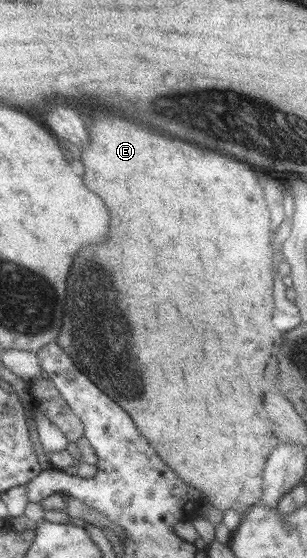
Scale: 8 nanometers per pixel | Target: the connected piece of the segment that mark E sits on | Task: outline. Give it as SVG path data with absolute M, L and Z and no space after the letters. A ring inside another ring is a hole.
M91 107L91 109L93 109L93 113L97 113L97 115L93 115L93 121L91 121L91 123L89 123L89 125L85 125L85 128L87 128L87 134L89 134L89 143L87 143L87 147L81 147L81 148L80 148L80 149L81 149L81 163L83 163L83 167L85 167L85 175L83 175L83 183L85 183L85 185L87 185L87 189L91 189L91 191L93 191L93 193L95 193L95 195L99 195L99 197L101 197L101 199L103 199L103 203L105 203L105 207L107 207L107 211L109 211L109 215L111 215L111 225L109 225L109 239L107 239L107 241L105 241L105 245L99 245L99 249L93 249L93 247L89 247L89 249L83 249L83 251L79 251L79 253L77 253L77 255L75 255L75 261L73 261L73 265L71 265L71 273L69 273L69 277L67 277L67 283L65 283L65 293L67 293L67 297L65 297L65 313L64 313L64 315L63 315L63 323L61 323L61 325L63 325L63 327L61 327L61 329L59 329L59 333L58 333L58 334L57 334L57 337L55 337L55 339L54 339L54 341L55 341L55 343L57 343L57 344L59 344L59 347L61 347L61 349L63 349L63 351L65 351L65 353L67 353L67 355L68 355L68 356L69 356L69 358L71 358L71 360L73 360L73 364L75 364L75 366L77 366L77 369L79 369L79 371L81 371L81 372L83 372L83 374L85 374L85 376L87 376L87 378L89 378L89 380L91 380L91 382L93 382L93 384L95 384L95 386L97 386L97 388L99 388L99 389L100 389L100 390L101 390L101 391L102 391L102 392L103 392L103 393L105 393L105 394L107 394L107 395L108 395L108 396L109 396L109 398L111 398L111 399L112 399L112 400L113 400L113 401L115 401L115 403L117 403L117 405L119 405L119 406L121 406L121 408L123 408L123 409L124 409L124 410L125 410L125 411L126 411L126 412L127 412L127 413L128 413L128 414L129 414L129 415L130 415L130 417L131 417L131 419L132 419L132 420L133 420L133 421L134 421L134 423L135 423L135 425L137 425L137 427L139 427L139 429L143 429L143 431L140 431L140 434L141 434L141 435L143 435L143 437L144 437L144 439L147 439L147 441L149 441L149 445L151 445L151 447L153 447L153 449L155 449L155 453L157 453L157 455L159 455L159 457L161 457L161 459L163 459L163 463L165 463L165 465L167 465L167 467L169 467L169 469L171 469L171 471L173 471L173 473L175 473L175 475L177 475L177 477L179 477L179 479L181 479L181 481L183 481L183 483L185 483L185 485L189 485L189 487L193 487L193 489L197 489L197 491L199 491L199 493L201 493L201 498L202 498L202 500L203 500L203 501L205 501L205 500L206 500L206 501L208 501L208 502L209 502L209 503L211 503L211 505L213 505L213 507L215 507L215 509L217 509L217 511L218 511L218 512L220 512L220 513L221 513L221 514L223 514L223 513L224 513L224 512L225 512L225 511L227 511L227 509L233 509L233 511L236 511L236 512L237 512L237 513L238 513L238 514L239 514L239 518L240 518L240 519L241 519L241 520L243 520L243 519L244 519L244 518L245 518L245 517L246 517L246 514L247 514L247 513L248 513L248 509L249 509L249 508L250 508L250 507L251 507L251 506L252 506L252 505L253 505L253 504L255 504L255 503L257 503L257 502L258 502L258 500L259 500L259 497L261 497L261 471L263 471L263 468L264 468L264 465L265 465L265 461L266 461L266 459L267 459L267 456L268 456L268 455L269 455L269 452L270 452L270 451L271 451L271 450L272 450L272 449L273 449L273 448L274 448L274 447L275 447L275 446L277 446L277 445L279 445L279 443L277 443L277 438L275 438L275 434L273 434L273 430L271 430L271 427L273 427L273 424L271 424L271 421L269 421L269 419L267 419L267 416L265 416L265 414L259 414L259 413L261 413L261 411L262 411L262 410L263 410L263 402L261 402L261 399L263 399L263 391L264 391L264 390L265 390L265 386L266 386L266 385L267 385L267 383L266 383L266 381L263 381L263 371L265 371L265 365L267 365L267 359L269 359L269 357L271 357L271 353L241 353L241 351L269 351L269 349L271 349L271 347L273 347L273 341L275 341L275 339L277 339L277 337L279 337L279 331L277 331L277 329L275 329L275 327L273 327L273 323L271 323L271 319L269 319L269 317L271 317L271 309L273 309L273 296L271 296L271 289L272 289L272 287L273 287L273 283L272 283L272 276L273 276L273 272L272 272L272 271L271 271L271 269L269 269L269 263L271 263L271 259L272 259L272 257L271 257L271 253L273 253L273 251L271 251L271 237L269 237L269 231L271 231L271 229L269 229L269 210L267 210L267 205L265 205L265 199L263 199L263 189L261 189L261 187L259 187L259 183L257 183L257 177L255 177L255 173L253 173L253 171L251 171L251 169L249 169L249 165L247 165L247 163L241 163L241 161L235 161L235 159L231 159L231 157L227 157L227 155L221 155L221 153L215 153L215 151L209 151L209 149L199 149L199 147L195 147L195 145L189 145L189 143L185 143L185 141L175 141L175 137L169 137L169 135L165 135L165 133L159 133L159 131L155 131L155 129L147 129L147 127L145 127L145 125L139 125L139 123L133 123L133 121L127 121L127 119L125 119L125 117L121 117L121 115L113 115L113 113L105 113L105 111L103 111L103 109L99 109L99 107ZM177 221L179 221L179 223L181 223L181 225L187 225L187 227L185 227L185 233L187 233L187 237L167 237L167 235L169 235L169 233L171 233L171 231L173 231L173 229L175 229L175 227L177 227L177 225L179 225L179 223L177 223Z

